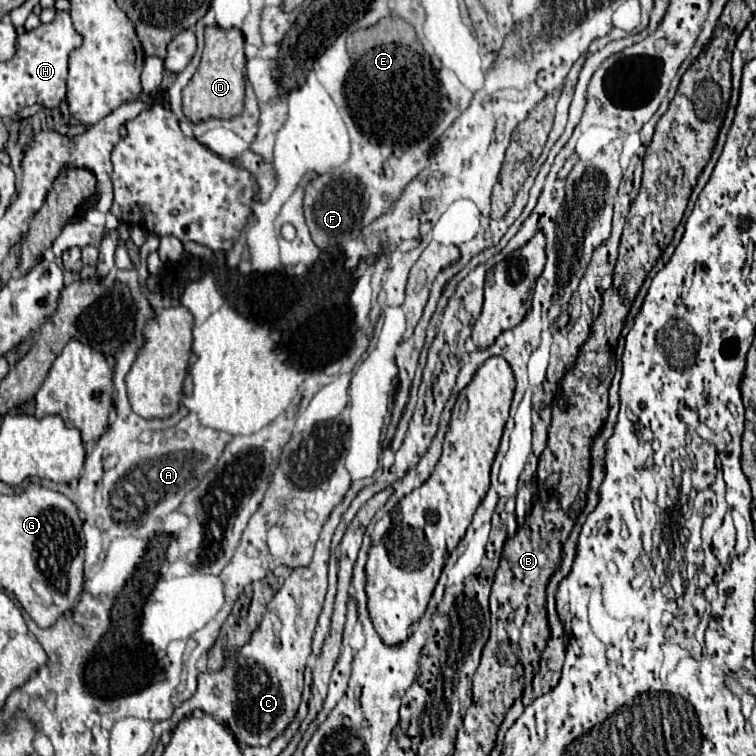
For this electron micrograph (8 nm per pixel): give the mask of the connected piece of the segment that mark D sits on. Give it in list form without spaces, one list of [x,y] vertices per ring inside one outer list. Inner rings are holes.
[[[206,27],[206,47],[198,67],[198,73],[190,79],[186,89],[182,91],[184,115],[192,123],[206,121],[210,117],[216,119],[232,119],[242,115],[244,111],[244,69],[246,69],[246,55],[244,55],[244,37],[238,29],[224,31],[220,27]]]

